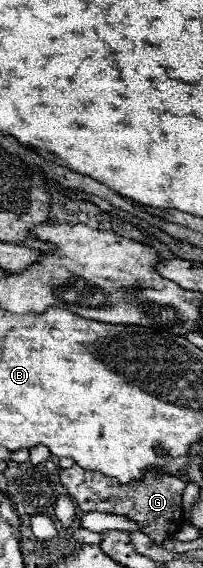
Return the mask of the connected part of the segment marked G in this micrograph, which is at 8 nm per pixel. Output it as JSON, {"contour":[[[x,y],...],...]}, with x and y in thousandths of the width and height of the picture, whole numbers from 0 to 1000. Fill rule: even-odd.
{"contour":[[[355,819],[345,826],[296,826],[305,854],[335,871],[384,886],[404,900],[512,900],[621,907],[690,924],[690,935],[739,942],[759,956],[798,956],[818,945],[847,945],[906,924],[897,903],[897,864],[916,847],[808,847],[768,833],[719,833],[700,847],[650,847],[631,854],[581,850],[562,840],[502,840],[493,829],[424,829],[394,819]]]}

